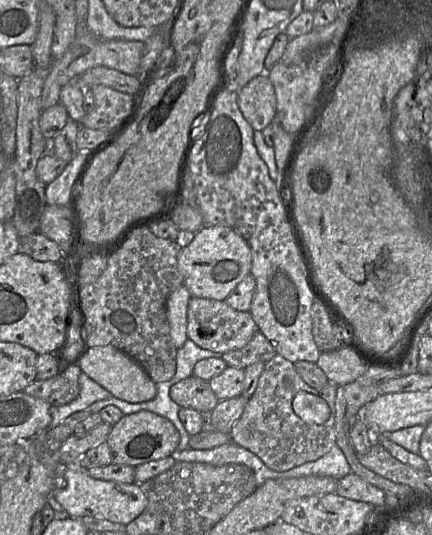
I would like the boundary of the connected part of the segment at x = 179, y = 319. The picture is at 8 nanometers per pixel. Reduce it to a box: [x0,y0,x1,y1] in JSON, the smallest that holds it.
[167,285,191,349]

